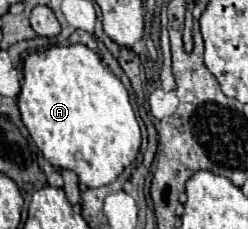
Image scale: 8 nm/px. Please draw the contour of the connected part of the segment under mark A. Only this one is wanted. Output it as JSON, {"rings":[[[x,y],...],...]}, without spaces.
{"rings":[[[83,44],[53,46],[45,52],[33,52],[23,64],[23,86],[19,92],[19,112],[31,138],[55,168],[73,170],[87,188],[101,188],[117,180],[117,176],[135,160],[141,146],[141,130],[135,118],[129,94],[121,80],[111,74],[99,56]]]}

